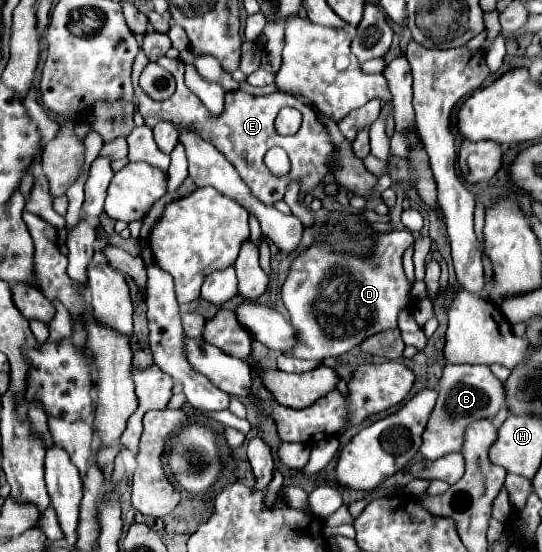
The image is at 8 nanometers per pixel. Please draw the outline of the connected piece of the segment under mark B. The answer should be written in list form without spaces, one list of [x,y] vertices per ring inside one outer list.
[[[447,364],[437,390],[439,390],[439,398],[429,416],[429,424],[423,432],[423,444],[419,448],[425,460],[437,460],[449,452],[461,452],[461,442],[469,422],[475,422],[481,418],[485,420],[495,418],[499,408],[505,402],[503,382],[493,376],[489,366]]]

